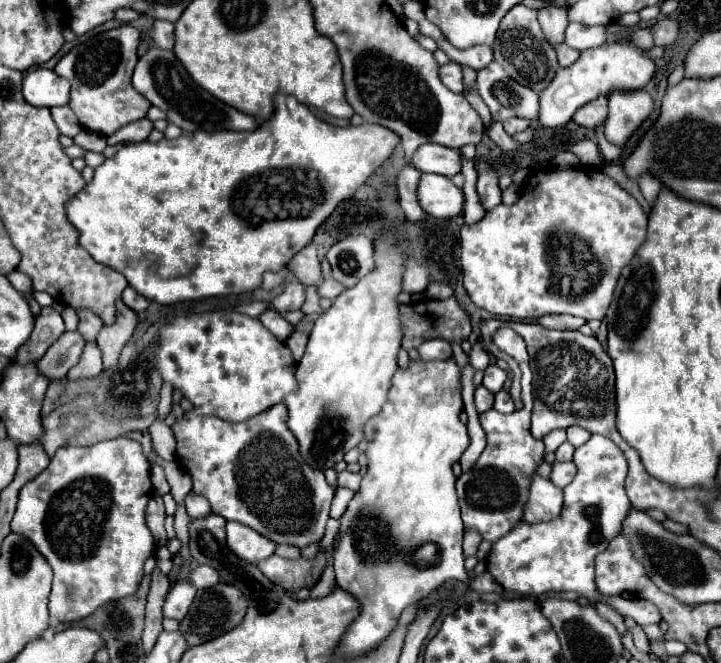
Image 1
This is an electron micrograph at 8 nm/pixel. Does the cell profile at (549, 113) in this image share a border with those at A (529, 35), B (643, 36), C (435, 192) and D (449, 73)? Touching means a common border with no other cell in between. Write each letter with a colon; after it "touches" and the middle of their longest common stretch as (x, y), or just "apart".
A: touches (551, 79)
B: touches (636, 44)
C: apart
D: apart

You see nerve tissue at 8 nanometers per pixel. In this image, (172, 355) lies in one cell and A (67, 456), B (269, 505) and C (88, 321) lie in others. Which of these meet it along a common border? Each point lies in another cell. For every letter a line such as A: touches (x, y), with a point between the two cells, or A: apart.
A: apart
B: touches (237, 421)
C: apart

